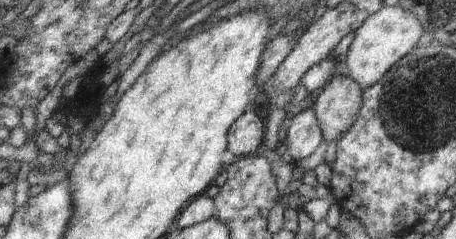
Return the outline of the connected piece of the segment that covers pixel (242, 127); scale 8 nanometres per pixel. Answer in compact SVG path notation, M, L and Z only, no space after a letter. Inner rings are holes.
M256 109L245 112L231 126L228 135L228 150L237 157L253 156L265 140L265 123Z

